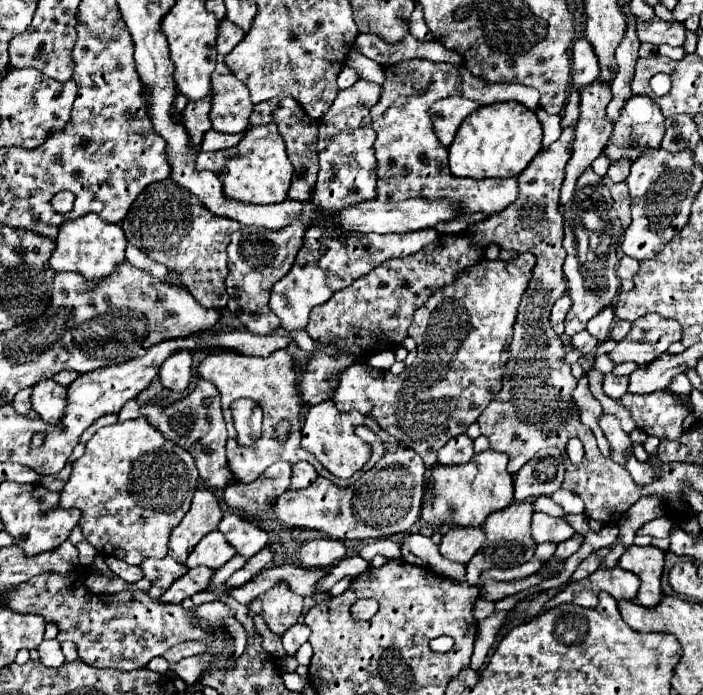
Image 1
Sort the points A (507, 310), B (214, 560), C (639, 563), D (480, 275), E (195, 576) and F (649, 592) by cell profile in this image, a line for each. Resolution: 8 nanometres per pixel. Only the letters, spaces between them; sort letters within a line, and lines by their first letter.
A D
B
C F
E

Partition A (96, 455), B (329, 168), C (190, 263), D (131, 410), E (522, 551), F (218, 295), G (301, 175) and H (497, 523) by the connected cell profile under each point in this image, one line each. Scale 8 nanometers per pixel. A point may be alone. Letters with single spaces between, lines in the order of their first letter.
A
B
C F
D
E H
G

